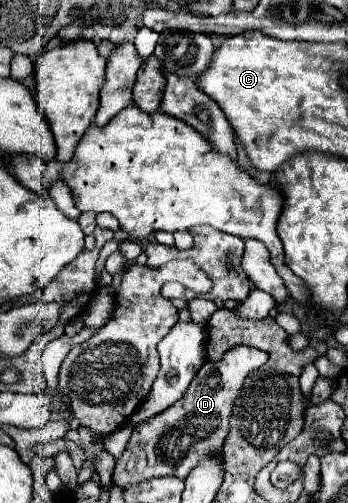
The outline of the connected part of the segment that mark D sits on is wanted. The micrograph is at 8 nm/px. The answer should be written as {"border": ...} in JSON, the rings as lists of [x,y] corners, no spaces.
{"border":[[[243,345],[235,351],[229,351],[217,363],[207,361],[191,381],[183,399],[177,401],[177,405],[171,405],[165,413],[133,429],[127,449],[113,471],[115,483],[119,487],[125,487],[147,481],[151,477],[167,475],[185,479],[205,453],[221,451],[225,433],[229,429],[229,413],[233,409],[233,401],[237,399],[237,393],[241,393],[241,381],[245,381],[249,371],[261,367],[263,363],[265,353]]]}

